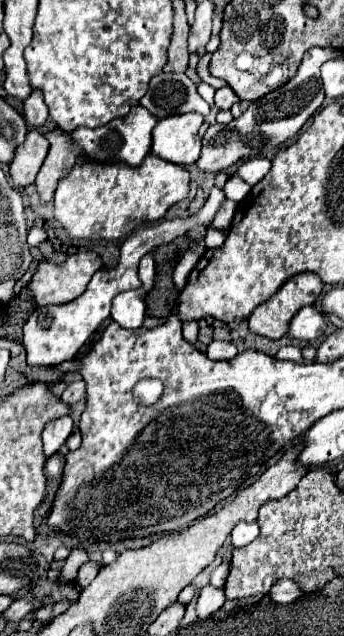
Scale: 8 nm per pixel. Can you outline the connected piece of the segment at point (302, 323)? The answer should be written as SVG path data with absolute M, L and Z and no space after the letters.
M305 306L301 308L293 318L291 318L291 324L289 324L289 332L287 336L289 338L295 338L295 340L305 340L305 342L313 342L317 338L321 338L327 330L327 320L325 316L313 308L313 306Z

